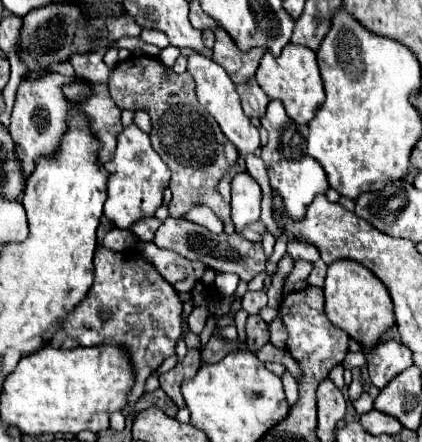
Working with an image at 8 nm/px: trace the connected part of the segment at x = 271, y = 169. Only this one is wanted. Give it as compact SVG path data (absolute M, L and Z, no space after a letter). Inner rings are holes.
M270 101L266 115L260 119L262 127L268 131L268 143L262 147L260 157L268 169L270 185L276 189L284 199L284 209L292 219L302 219L306 207L318 193L328 191L328 177L320 163L306 153L306 137L308 127L292 121L280 101Z

